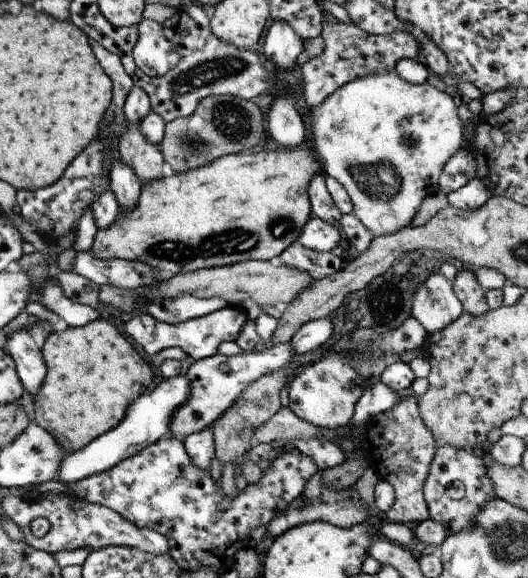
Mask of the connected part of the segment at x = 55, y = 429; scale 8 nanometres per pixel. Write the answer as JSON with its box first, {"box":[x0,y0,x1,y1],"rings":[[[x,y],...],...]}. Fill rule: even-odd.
{"box":[32,317,153,454],"rings":[[[101,317],[83,327],[52,330],[42,354],[47,375],[34,398],[32,423],[49,431],[67,454],[117,428],[126,419],[130,405],[143,393],[141,375],[153,375],[129,341]]]}

